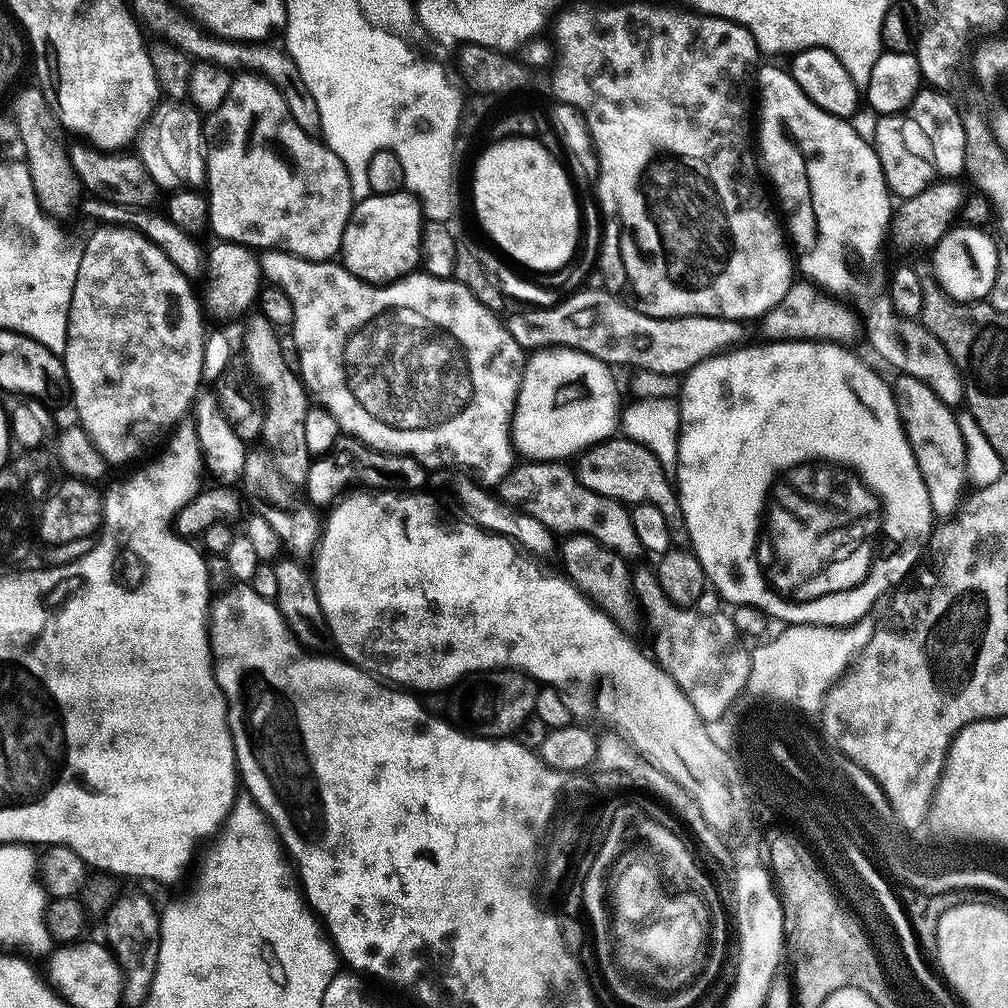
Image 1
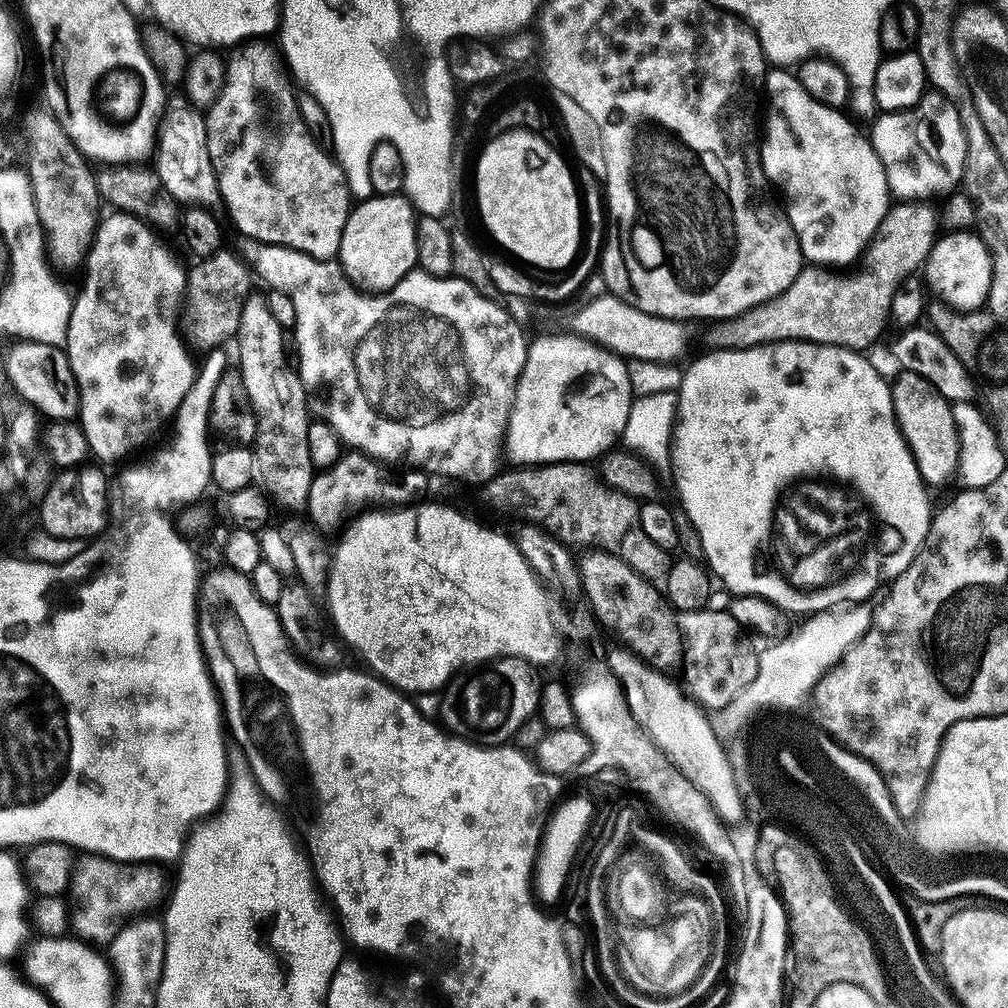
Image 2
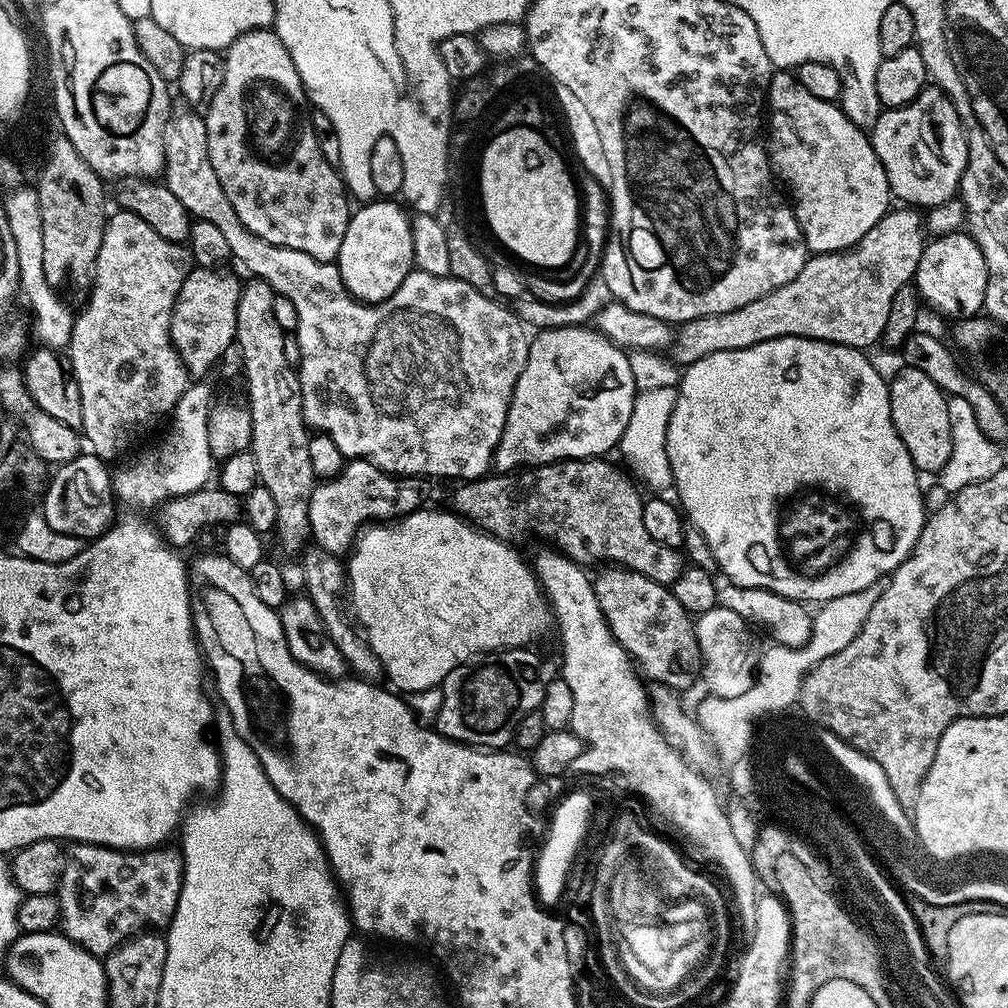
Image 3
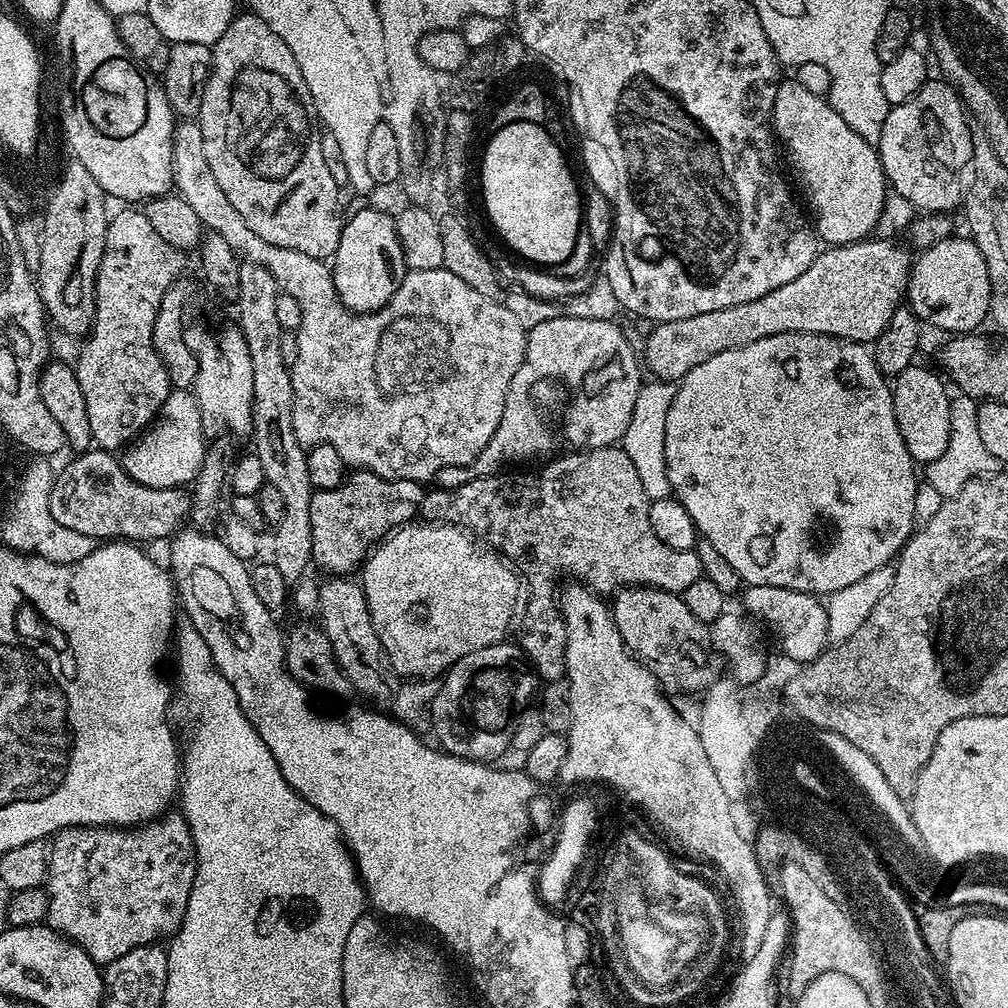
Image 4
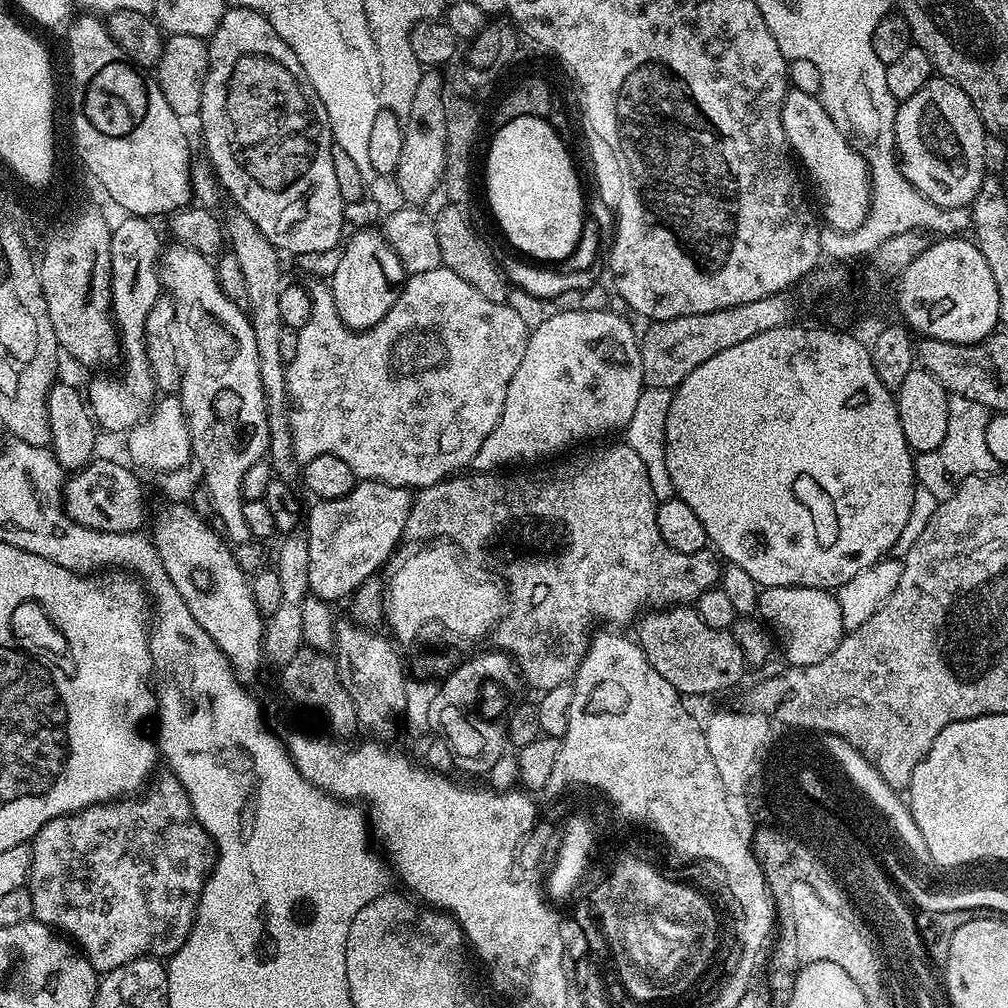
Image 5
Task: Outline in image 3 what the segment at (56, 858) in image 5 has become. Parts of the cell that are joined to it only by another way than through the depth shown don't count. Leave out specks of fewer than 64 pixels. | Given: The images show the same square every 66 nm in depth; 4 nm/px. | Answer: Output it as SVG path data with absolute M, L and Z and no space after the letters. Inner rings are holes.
M73 843L67 849L64 873L60 879L59 927L63 935L75 944L81 944L91 956L106 958L119 944L138 932L160 930L172 921L178 906L178 894L184 881L184 858L169 846L147 850L117 850L104 848L101 844Z

